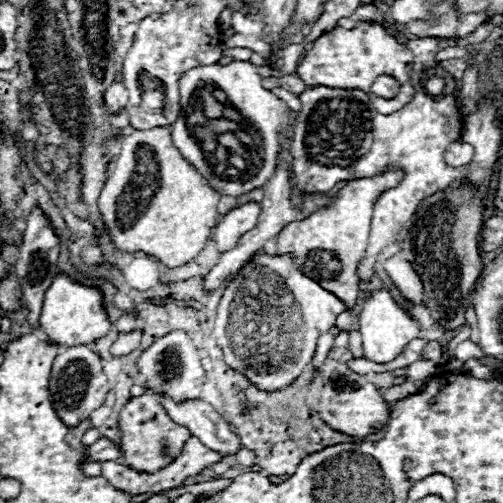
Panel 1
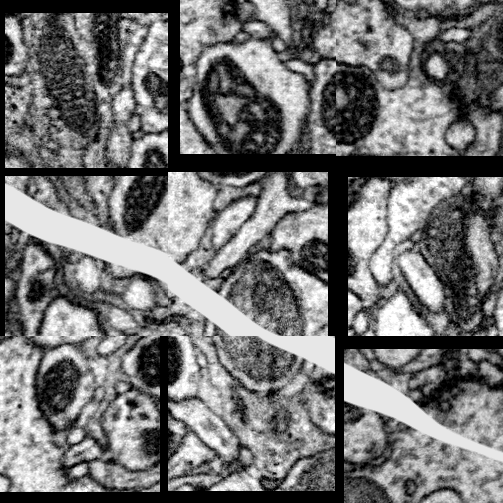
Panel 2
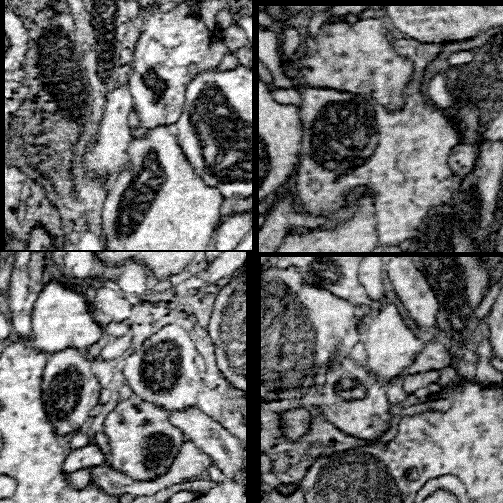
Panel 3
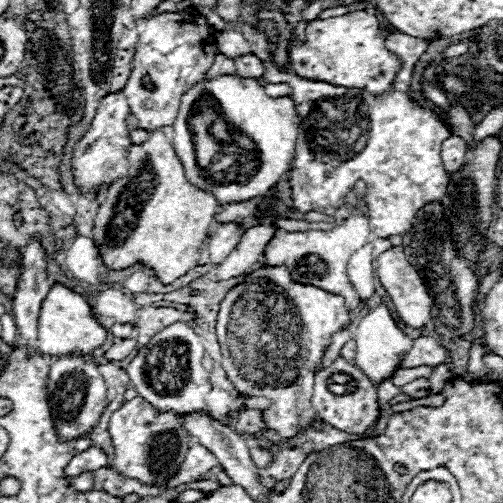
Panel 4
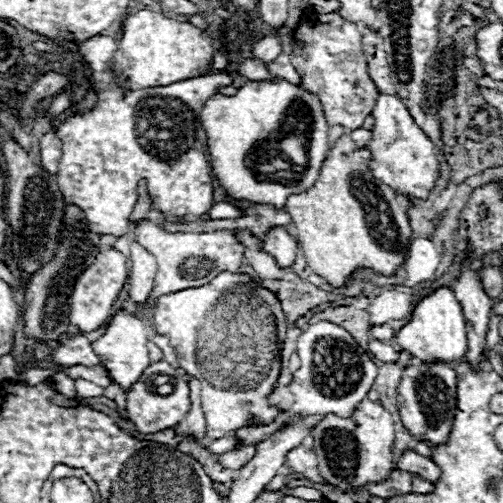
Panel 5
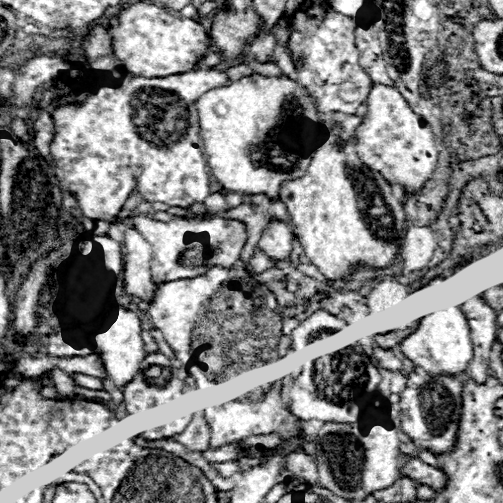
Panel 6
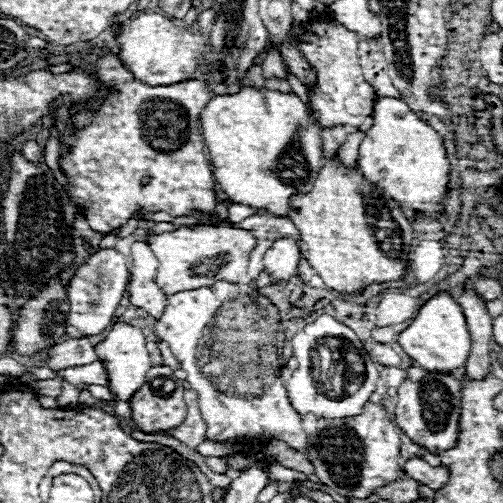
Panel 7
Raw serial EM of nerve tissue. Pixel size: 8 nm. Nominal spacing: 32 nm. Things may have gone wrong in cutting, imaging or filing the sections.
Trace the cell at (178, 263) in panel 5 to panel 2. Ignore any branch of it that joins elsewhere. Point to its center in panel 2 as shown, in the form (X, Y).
(321, 240)

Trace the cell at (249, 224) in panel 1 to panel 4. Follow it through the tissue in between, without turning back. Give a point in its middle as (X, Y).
(225, 240)

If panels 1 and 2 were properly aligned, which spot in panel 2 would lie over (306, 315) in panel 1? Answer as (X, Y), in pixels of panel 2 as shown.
(304, 307)

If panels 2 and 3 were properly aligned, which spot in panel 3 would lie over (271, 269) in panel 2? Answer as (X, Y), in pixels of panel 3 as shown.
(282, 282)

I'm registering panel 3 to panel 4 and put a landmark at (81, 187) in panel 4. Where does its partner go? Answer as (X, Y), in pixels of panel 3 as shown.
(86, 185)

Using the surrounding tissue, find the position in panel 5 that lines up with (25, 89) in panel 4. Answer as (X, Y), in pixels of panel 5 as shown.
(477, 89)

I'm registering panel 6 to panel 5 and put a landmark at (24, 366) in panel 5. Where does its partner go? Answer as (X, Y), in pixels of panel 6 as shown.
(20, 357)

